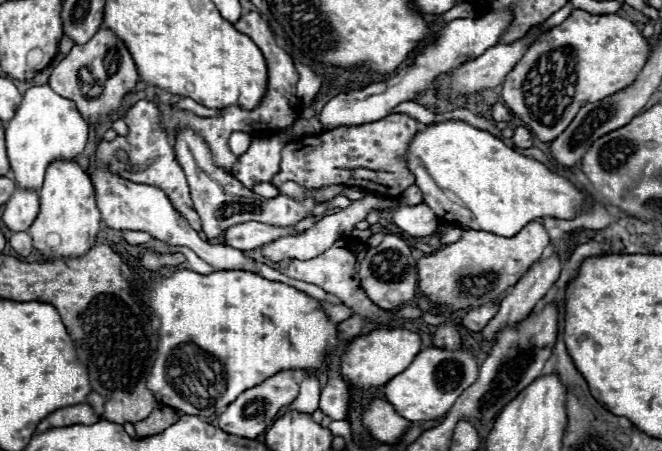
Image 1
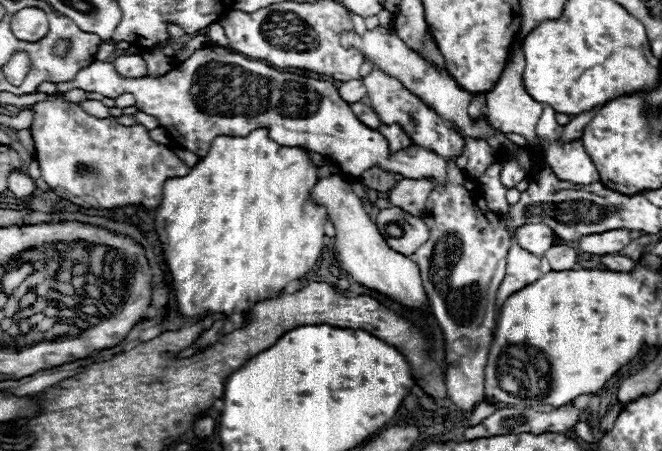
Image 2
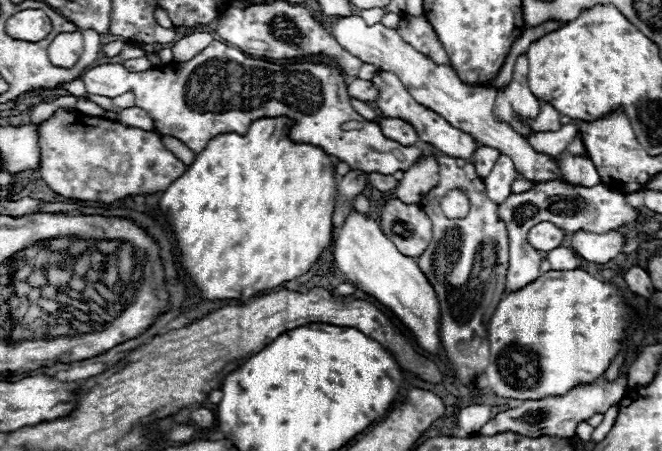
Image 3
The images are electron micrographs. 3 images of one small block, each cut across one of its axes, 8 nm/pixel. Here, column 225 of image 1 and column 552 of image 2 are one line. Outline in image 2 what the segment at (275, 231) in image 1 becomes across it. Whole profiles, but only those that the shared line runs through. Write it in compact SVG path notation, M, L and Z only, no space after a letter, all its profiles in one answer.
M524 224L514 232L520 248L534 256L542 256L554 244L554 232L546 224Z

